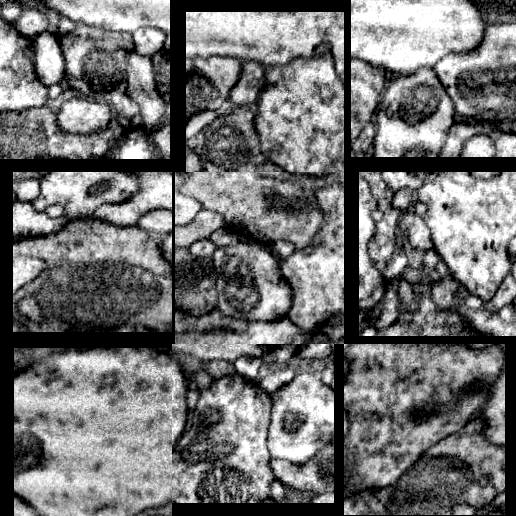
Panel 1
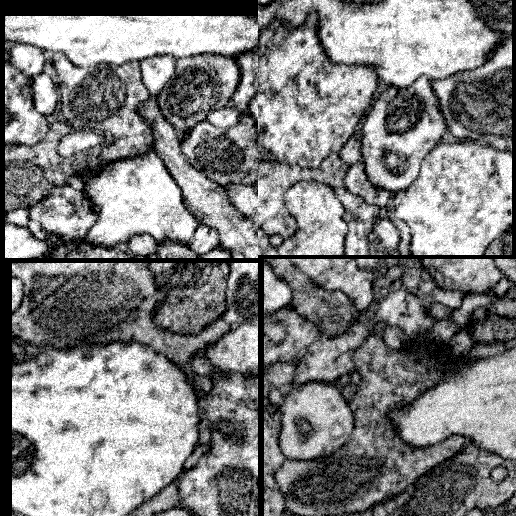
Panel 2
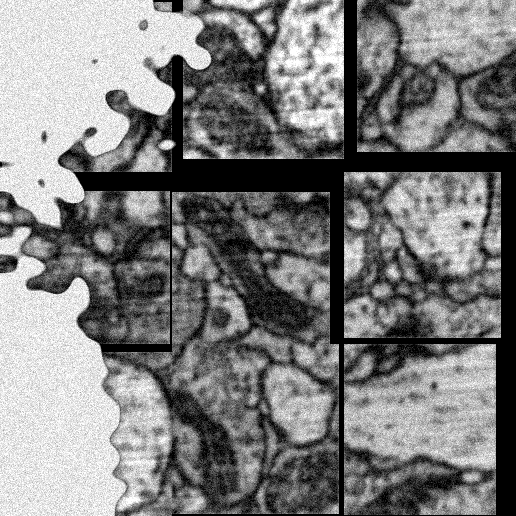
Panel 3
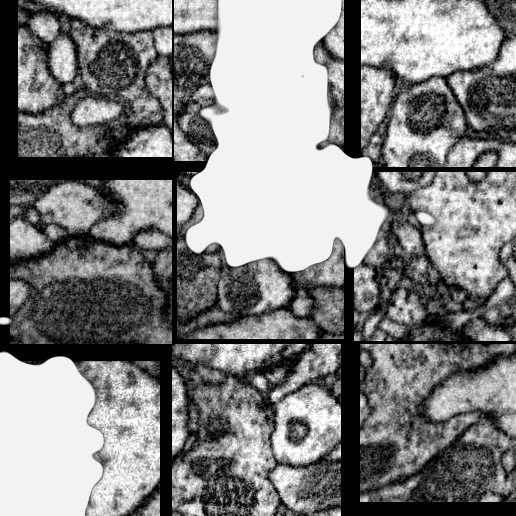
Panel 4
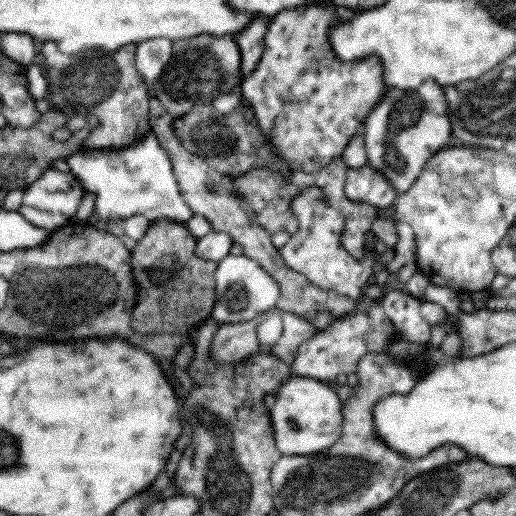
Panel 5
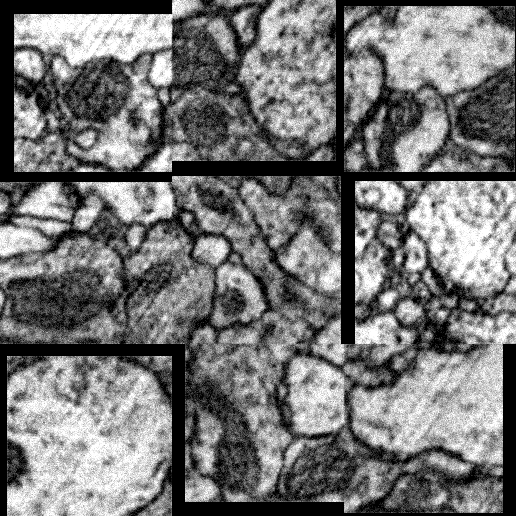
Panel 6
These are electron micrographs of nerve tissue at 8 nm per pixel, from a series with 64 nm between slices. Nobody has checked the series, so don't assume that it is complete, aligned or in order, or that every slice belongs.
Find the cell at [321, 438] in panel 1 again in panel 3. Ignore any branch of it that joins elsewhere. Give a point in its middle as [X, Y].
[301, 408]

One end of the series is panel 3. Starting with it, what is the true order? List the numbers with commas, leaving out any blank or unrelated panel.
3, 6, 5, 2, 4, 1

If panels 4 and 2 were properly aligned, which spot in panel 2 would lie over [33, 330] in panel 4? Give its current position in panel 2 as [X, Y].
[36, 326]

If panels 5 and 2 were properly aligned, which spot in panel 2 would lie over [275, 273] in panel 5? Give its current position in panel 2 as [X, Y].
[280, 273]

